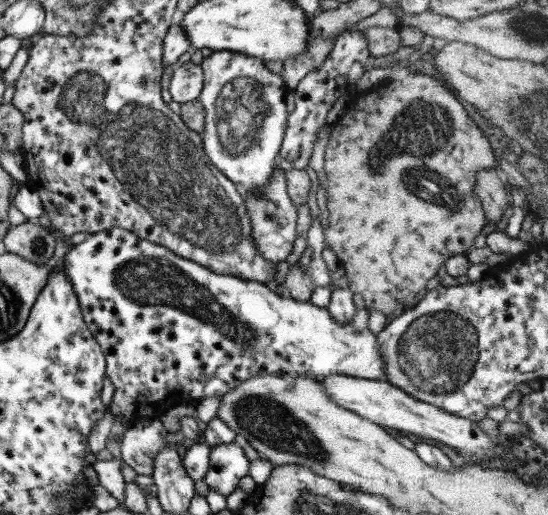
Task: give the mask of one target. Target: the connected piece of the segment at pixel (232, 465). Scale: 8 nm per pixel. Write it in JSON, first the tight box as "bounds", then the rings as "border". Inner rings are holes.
{"bounds":[203,442,252,495],"border":[[[236,442],[211,447],[210,469],[203,477],[210,490],[222,495],[230,495],[240,479],[249,474],[252,457]]]}

